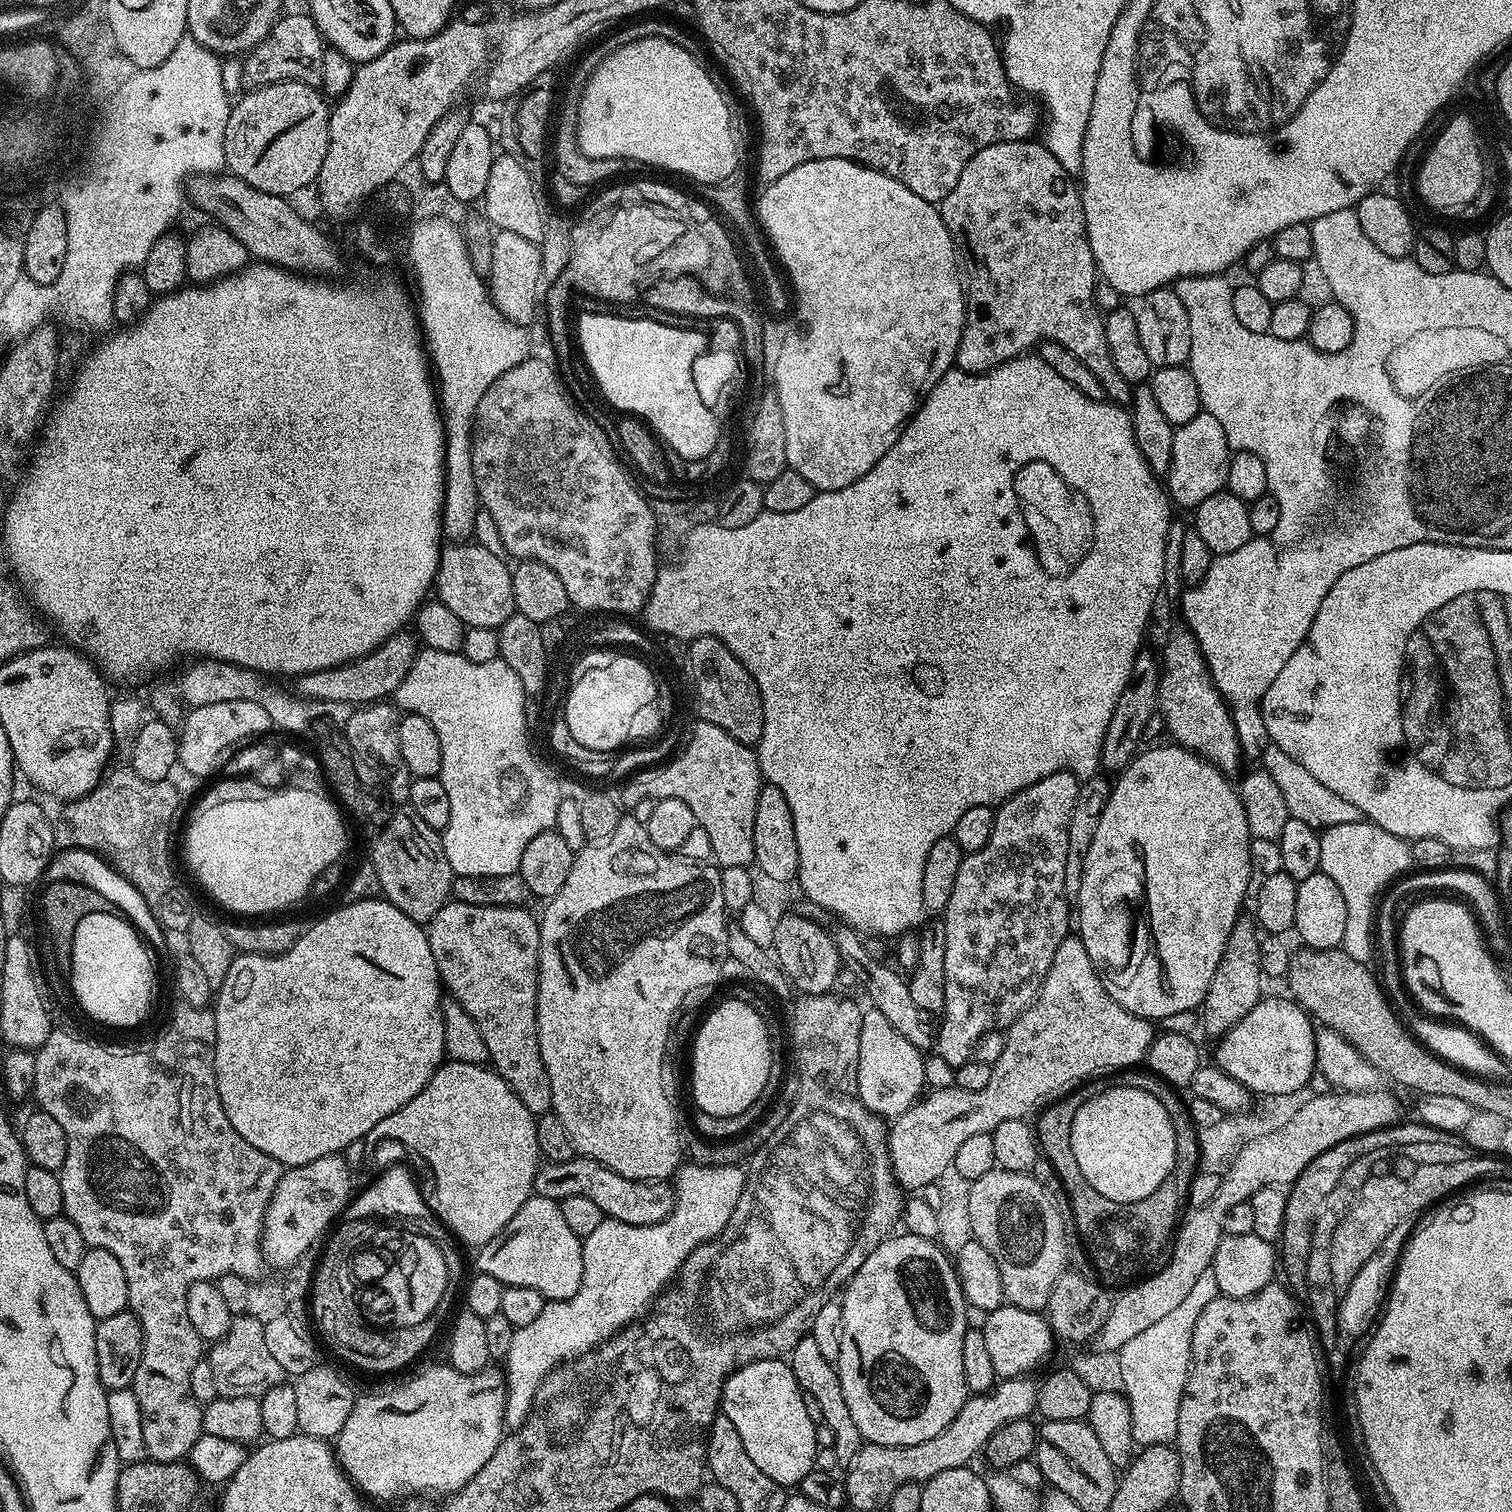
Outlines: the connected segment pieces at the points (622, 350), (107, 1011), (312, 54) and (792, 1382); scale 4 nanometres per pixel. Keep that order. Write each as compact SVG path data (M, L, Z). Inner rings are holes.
M588 312L576 324L576 332L580 335L580 352L584 355L584 360L588 363L588 368L592 371L592 376L596 379L596 384L600 387L600 392L613 404L616 408L621 408L621 413L631 414L647 423L648 428L659 435L664 432L663 443L668 446L680 448L683 456L704 456L704 452L708 452L708 448L712 448L712 440L716 440L716 428L712 428L712 416L708 416L708 412L704 412L704 404L700 404L700 400L696 400L696 392L692 392L692 380L688 380L688 360L694 362L699 355L706 350L704 344L705 333L694 329L678 329L674 326L666 326L659 322L650 320L635 320L628 318L624 314L618 316L607 316L604 312Z
M88 916L76 932L72 992L92 1020L112 1028L132 1028L144 1020L152 1004L152 960L140 933L123 916Z
M307 11L281 15L272 33L243 61L244 72L256 86L277 84L287 80L301 80L304 84L322 85L322 62L326 47L325 36Z
M783 1359L759 1360L736 1369L728 1376L724 1384L724 1392L720 1395L722 1414L734 1422L734 1430L742 1437L742 1446L746 1446L746 1454L750 1454L754 1466L766 1474L766 1478L774 1478L774 1482L785 1486L798 1486L802 1478L811 1472L817 1463L818 1447L815 1442L817 1421L808 1413L809 1401L800 1384L794 1378L791 1363Z

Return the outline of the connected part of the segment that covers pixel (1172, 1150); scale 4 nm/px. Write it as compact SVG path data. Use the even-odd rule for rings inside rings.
M1111 1086L1105 1092L1097 1091L1088 1101L1081 1104L1074 1114L1070 1126L1070 1138L1067 1143L1074 1150L1074 1162L1082 1169L1082 1178L1102 1194L1102 1198L1110 1198L1110 1202L1138 1202L1142 1198L1150 1198L1166 1178L1173 1175L1176 1162L1176 1135L1170 1122L1170 1114L1166 1114L1166 1106L1152 1092L1141 1088Z

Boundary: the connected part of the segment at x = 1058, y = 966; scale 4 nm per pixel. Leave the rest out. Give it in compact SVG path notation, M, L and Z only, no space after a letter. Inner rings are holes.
M1069 934L1065 936L1062 943L1058 946L1058 950L1054 950L1054 960L1050 962L1050 970L1046 974L1046 978L1042 982L1040 992L1035 1000L1008 1025L1003 1033L1005 1046L1002 1048L1002 1054L999 1055L998 1060L991 1065L990 1082L987 1084L986 1090L962 1090L955 1086L932 1088L929 1091L929 1096L927 1094L921 1095L914 1104L910 1105L905 1113L891 1121L888 1130L888 1157L892 1163L892 1173L896 1175L896 1180L900 1184L901 1189L917 1188L917 1190L923 1190L928 1184L937 1183L942 1170L952 1166L954 1154L958 1154L958 1149L961 1148L962 1142L966 1142L966 1138L971 1138L974 1134L992 1133L1002 1122L1023 1120L1031 1117L1033 1114L1039 1113L1040 1109L1047 1108L1048 1105L1053 1104L1055 1100L1060 1100L1068 1093L1075 1092L1077 1088L1088 1082L1091 1076L1104 1076L1107 1072L1115 1074L1121 1070L1135 1069L1139 1065L1136 1063L1139 1060L1141 1063L1150 1050L1154 1035L1154 1029L1152 1028L1154 1028L1153 1021L1141 1016L1135 1016L1130 1010L1126 1010L1121 1004L1114 1002L1114 998L1110 998L1106 986L1100 981L1100 975L1096 972L1096 967L1090 962L1090 954L1086 954L1086 946L1080 941L1079 935Z

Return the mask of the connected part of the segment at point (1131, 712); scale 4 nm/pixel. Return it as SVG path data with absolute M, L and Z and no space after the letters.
M1148 646L1141 647L1134 658L1134 666L1130 670L1130 678L1126 678L1126 687L1122 689L1122 695L1114 706L1114 715L1110 717L1110 726L1106 726L1106 738L1102 738L1102 750L1100 751L1100 766L1105 773L1113 772L1119 774L1128 767L1128 763L1141 751L1142 743L1145 739L1144 731L1146 722L1157 715L1158 705L1160 703L1160 678L1162 675L1162 664L1154 653L1148 649Z

